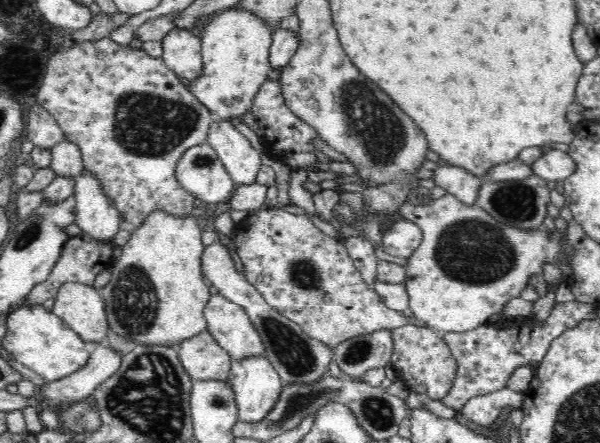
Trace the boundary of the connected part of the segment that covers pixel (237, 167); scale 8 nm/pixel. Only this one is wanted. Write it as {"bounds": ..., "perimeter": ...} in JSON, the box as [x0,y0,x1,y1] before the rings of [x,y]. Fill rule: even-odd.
{"bounds":[207,120,262,186],"perimeter":[[[214,120],[207,132],[207,142],[217,152],[236,186],[256,183],[262,166],[260,152],[252,147],[250,141],[230,123],[230,120]]]}

